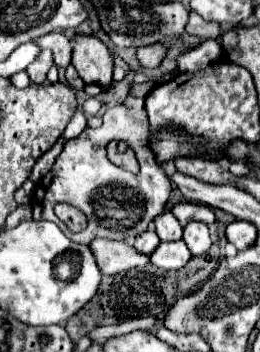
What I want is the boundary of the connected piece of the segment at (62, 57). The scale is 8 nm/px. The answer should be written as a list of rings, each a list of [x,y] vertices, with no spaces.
[[[52,32],[46,34],[44,38],[36,38],[36,42],[40,48],[48,48],[52,50],[54,56],[54,66],[58,68],[66,68],[70,64],[70,54],[72,54],[72,44],[70,40],[62,34],[62,32]]]

